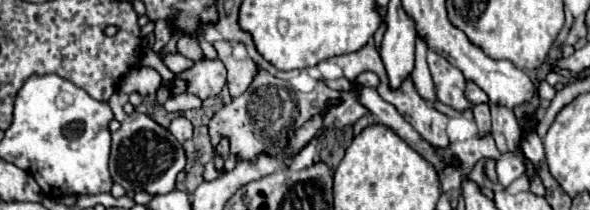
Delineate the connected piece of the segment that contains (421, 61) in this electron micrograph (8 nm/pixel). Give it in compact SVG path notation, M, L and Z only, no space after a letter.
M417 38L417 50L415 50L415 68L413 68L411 80L415 82L415 88L417 88L417 92L421 94L421 98L425 98L427 102L433 102L433 100L435 100L433 80L431 80L431 74L429 74L427 62L425 62L425 54L427 54L427 50L429 50L429 48L425 46L425 42Z

